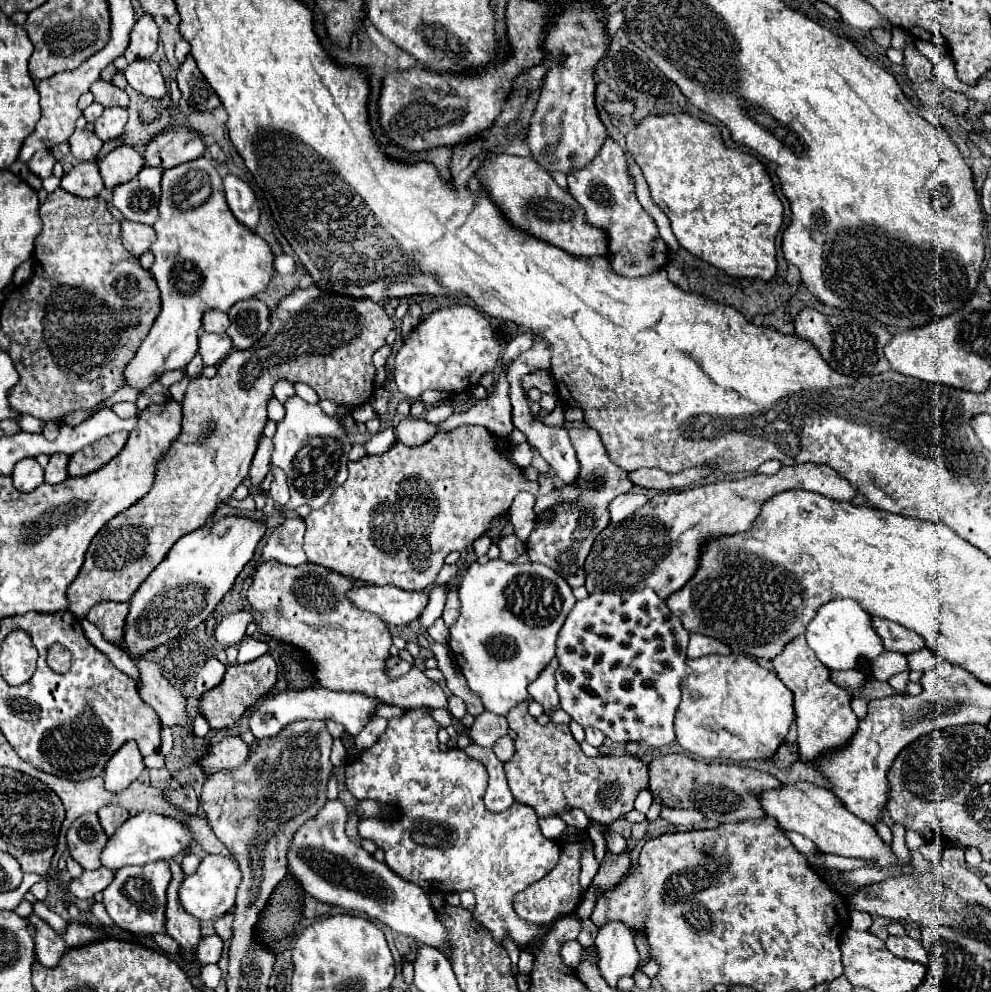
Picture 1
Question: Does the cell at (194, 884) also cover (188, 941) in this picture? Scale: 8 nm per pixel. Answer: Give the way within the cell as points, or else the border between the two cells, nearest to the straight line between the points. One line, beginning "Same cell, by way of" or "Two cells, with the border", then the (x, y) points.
Two cells, with the border (186, 876), (179, 889), (181, 905), (187, 913), (194, 915), (202, 923)

